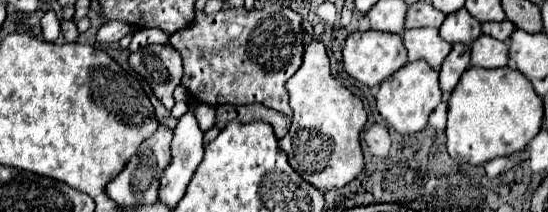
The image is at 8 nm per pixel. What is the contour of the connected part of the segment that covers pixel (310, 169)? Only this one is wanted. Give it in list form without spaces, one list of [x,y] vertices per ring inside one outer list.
[[[305,49],[303,65],[299,71],[287,81],[289,89],[289,105],[293,109],[293,125],[287,137],[279,139],[279,147],[287,153],[289,165],[313,187],[319,191],[329,191],[337,187],[345,187],[363,171],[363,149],[361,149],[361,131],[367,123],[367,113],[363,109],[363,101],[353,95],[347,87],[343,87],[333,75],[329,67],[329,57],[325,49]]]

